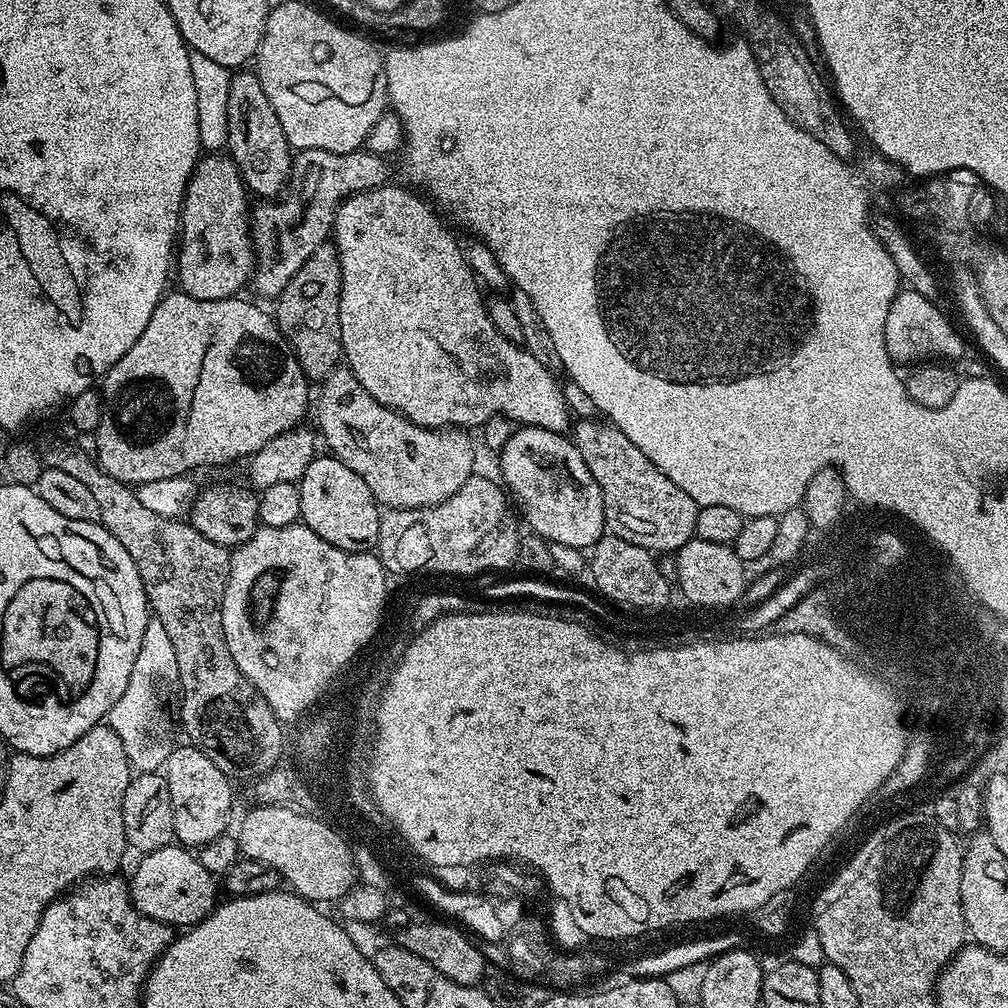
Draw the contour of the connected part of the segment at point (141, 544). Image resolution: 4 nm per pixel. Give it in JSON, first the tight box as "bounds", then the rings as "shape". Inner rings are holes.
{"bounds":[38,436,284,782],"shape":[[[52,436],[44,445],[39,445],[38,451],[44,467],[63,470],[92,491],[98,502],[99,523],[110,530],[110,534],[114,534],[114,538],[126,546],[126,554],[134,558],[151,615],[162,622],[162,627],[170,637],[170,646],[174,646],[174,672],[180,675],[180,724],[185,734],[192,739],[189,740],[191,747],[200,748],[202,754],[206,754],[214,766],[223,768],[233,781],[251,782],[257,776],[265,776],[281,763],[284,732],[280,729],[283,728],[281,721],[272,713],[262,694],[246,679],[242,670],[238,670],[238,662],[234,662],[230,646],[226,646],[226,634],[222,634],[222,598],[230,574],[229,549],[218,546],[218,542],[210,542],[210,538],[202,538],[202,534],[198,534],[190,522],[180,518],[171,520],[162,514],[154,514],[154,510],[146,510],[146,506],[138,502],[135,491],[129,485],[110,478],[110,474],[100,468],[89,449],[87,452],[60,436]]]}

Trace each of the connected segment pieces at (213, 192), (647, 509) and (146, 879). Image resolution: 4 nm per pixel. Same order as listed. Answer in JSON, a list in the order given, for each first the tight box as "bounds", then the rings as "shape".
[{"bounds":[174,151,254,300],"shape":[[[223,151],[201,155],[184,192],[184,207],[180,214],[178,255],[174,272],[180,275],[179,287],[186,294],[203,300],[224,300],[236,296],[239,288],[249,283],[254,267],[254,249],[250,235],[250,193],[232,157]]]},{"bounds":[570,419,700,554],"shape":[[[577,419],[570,428],[570,439],[575,444],[578,454],[582,454],[582,462],[586,462],[586,470],[598,482],[598,490],[602,494],[602,506],[604,507],[604,527],[607,535],[626,538],[626,542],[634,542],[634,546],[642,546],[646,551],[653,554],[659,552],[675,552],[696,534],[696,523],[698,522],[698,510],[700,505],[682,490],[682,486],[674,486],[630,438],[622,430],[618,430],[611,422],[599,424],[599,419],[590,420]]]},{"bounds":[130,842,218,930],"shape":[[[173,842],[153,852],[145,852],[139,859],[136,869],[132,876],[130,875],[130,891],[132,904],[143,916],[149,916],[177,929],[180,927],[180,930],[187,930],[193,924],[205,920],[216,907],[218,880],[210,869],[202,866],[199,855]]]}]

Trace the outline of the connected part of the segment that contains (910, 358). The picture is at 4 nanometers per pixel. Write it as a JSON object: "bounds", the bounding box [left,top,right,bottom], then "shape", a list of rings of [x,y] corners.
{"bounds":[886,290,966,365],"shape":[[[909,290],[897,292],[890,310],[886,314],[886,350],[888,357],[897,365],[915,365],[917,362],[928,362],[933,358],[950,356],[957,358],[966,351],[966,345],[960,341],[956,328],[939,312],[935,303],[928,301],[922,294]]]}

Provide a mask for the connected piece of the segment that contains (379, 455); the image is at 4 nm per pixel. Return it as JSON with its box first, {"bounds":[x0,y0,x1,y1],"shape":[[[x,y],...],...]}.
{"bounds":[314,366,476,508],"shape":[[[338,366],[319,385],[320,397],[314,400],[314,416],[319,435],[328,443],[327,451],[337,460],[343,460],[374,494],[377,504],[389,508],[429,508],[446,502],[474,474],[472,463],[476,456],[472,453],[472,440],[467,431],[455,428],[423,428],[392,408],[379,404],[354,378],[346,366]]]}

